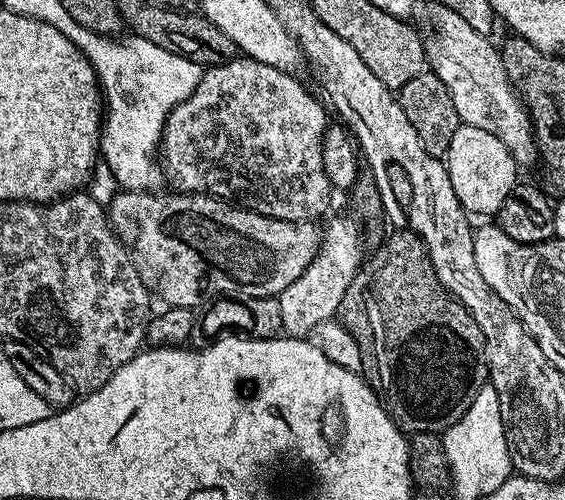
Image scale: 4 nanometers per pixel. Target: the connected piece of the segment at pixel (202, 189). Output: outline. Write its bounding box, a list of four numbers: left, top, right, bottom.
[159,55,333,222]

